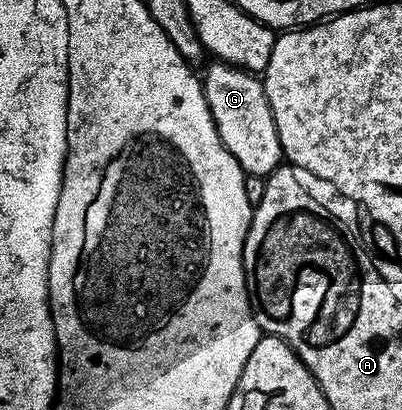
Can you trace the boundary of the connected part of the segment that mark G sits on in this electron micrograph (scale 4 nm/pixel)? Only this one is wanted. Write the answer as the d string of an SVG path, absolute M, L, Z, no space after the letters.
M212 63L202 73L202 88L218 135L244 174L267 179L275 169L281 168L285 160L284 148L278 139L278 127L270 111L270 99L266 99L263 80L247 69Z

